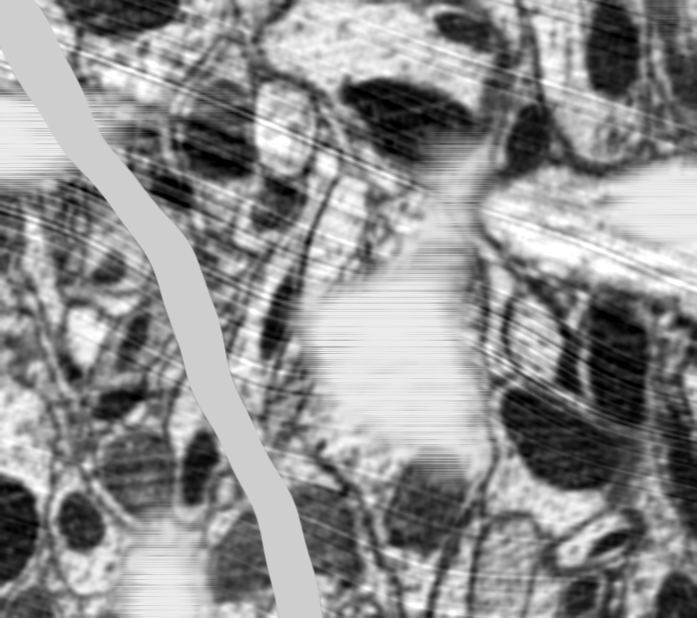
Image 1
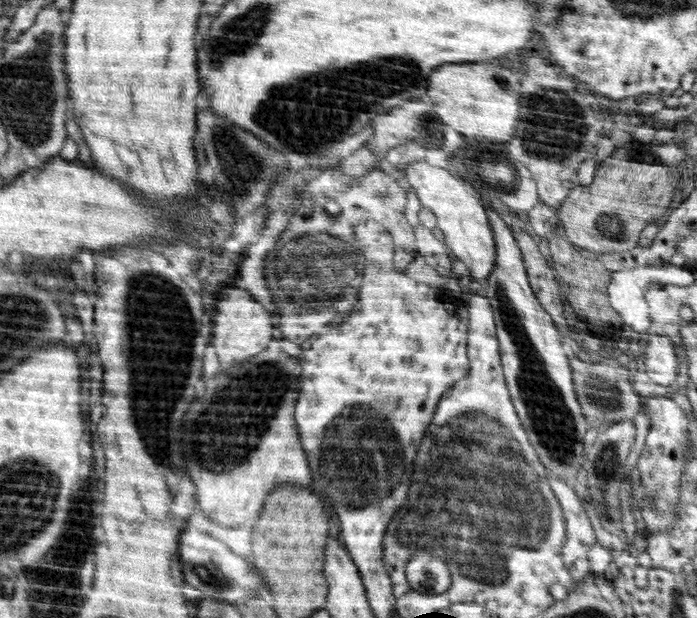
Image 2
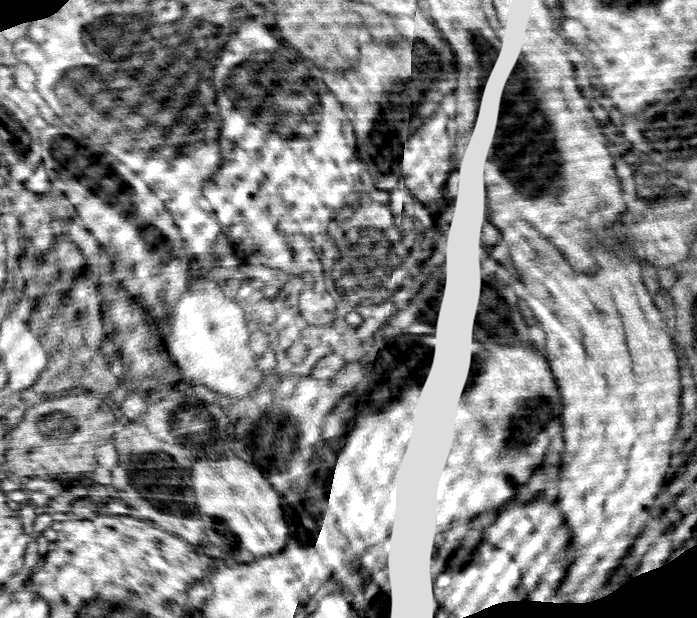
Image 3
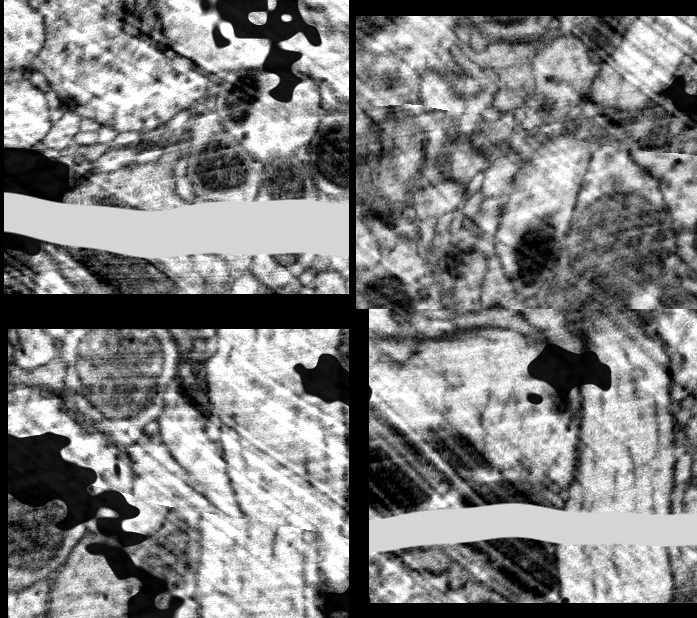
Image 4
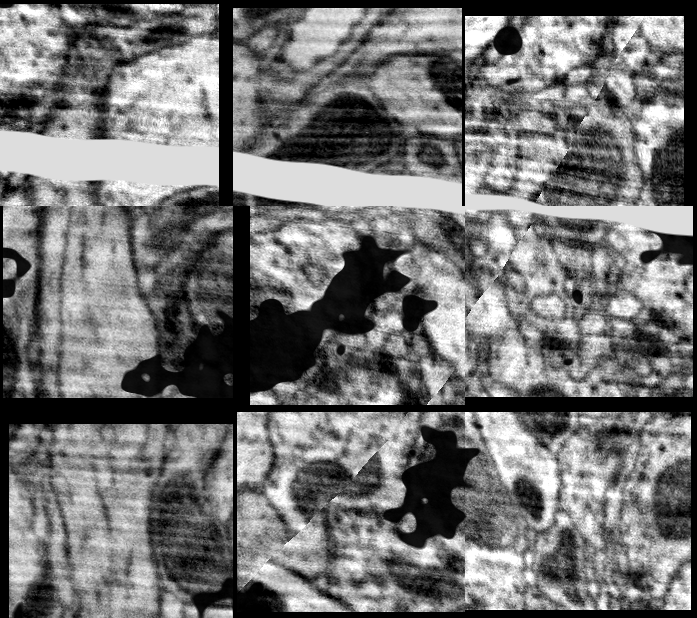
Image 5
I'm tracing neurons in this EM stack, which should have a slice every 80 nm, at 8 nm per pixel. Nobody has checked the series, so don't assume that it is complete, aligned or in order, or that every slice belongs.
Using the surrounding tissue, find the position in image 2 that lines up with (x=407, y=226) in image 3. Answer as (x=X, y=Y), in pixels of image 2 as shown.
(x=270, y=281)

